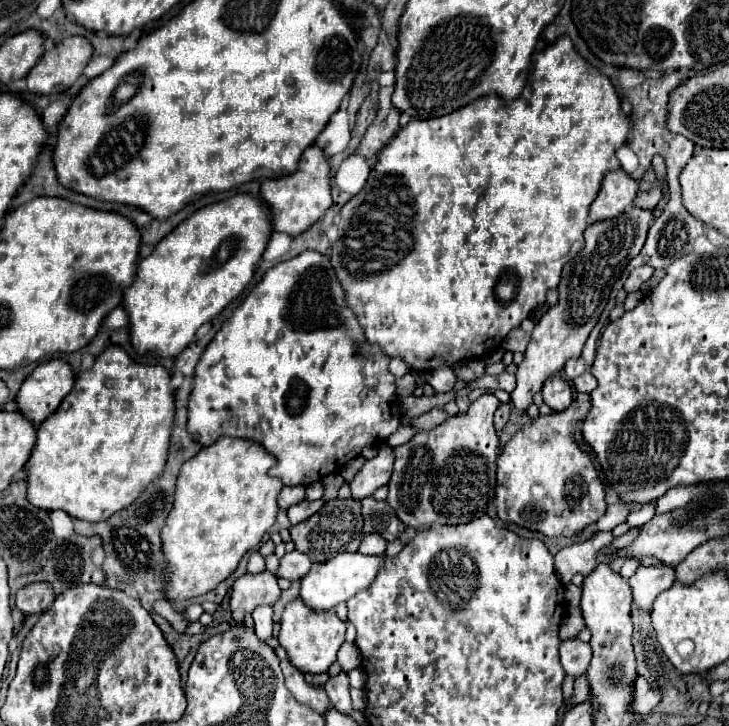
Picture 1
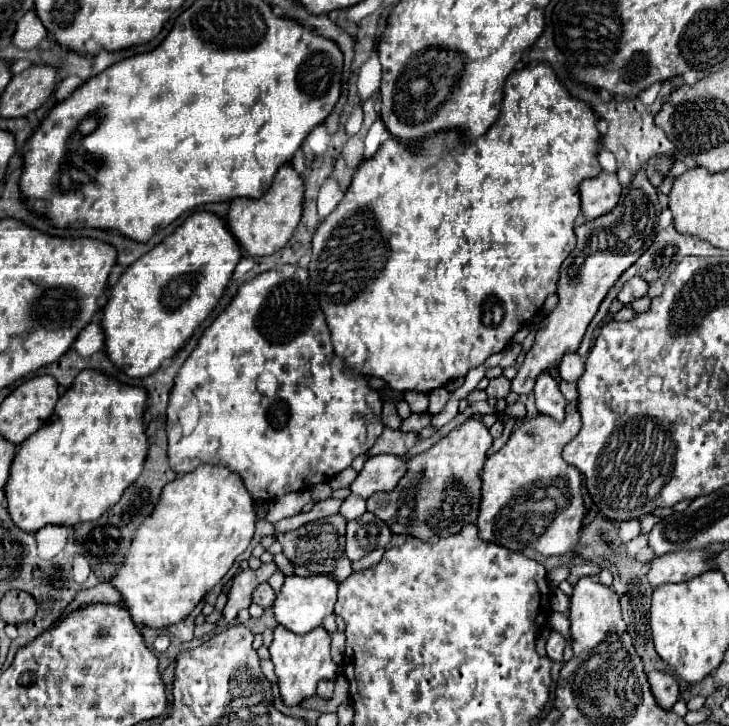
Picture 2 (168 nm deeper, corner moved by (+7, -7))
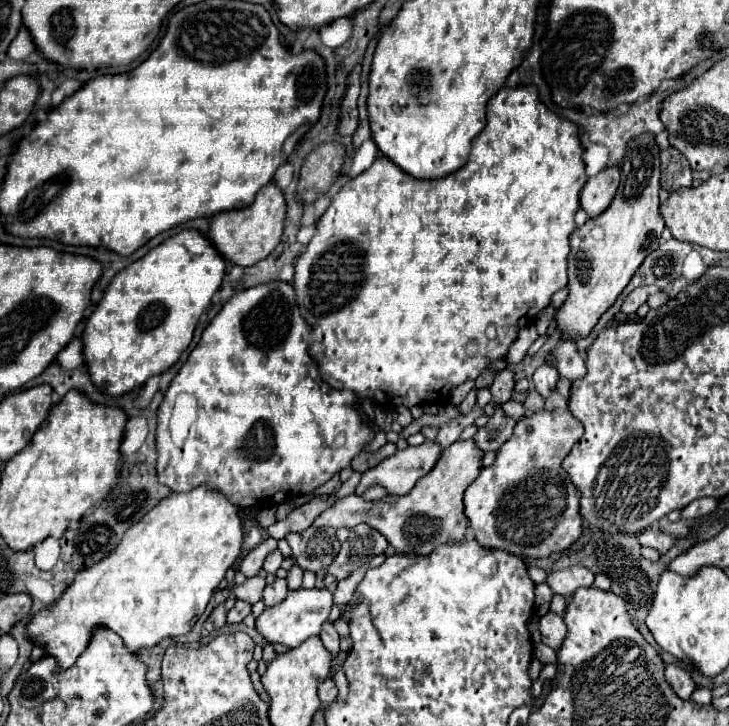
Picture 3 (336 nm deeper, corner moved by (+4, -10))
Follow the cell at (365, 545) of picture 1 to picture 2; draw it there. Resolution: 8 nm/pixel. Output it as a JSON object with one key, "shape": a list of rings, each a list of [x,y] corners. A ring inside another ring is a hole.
{"shape":[[[346,555],[342,557],[342,559],[338,559],[338,565],[336,565],[336,569],[334,569],[334,579],[338,579],[340,583],[344,581],[344,579],[348,579],[350,575],[352,575],[352,561],[350,559],[346,559]]]}

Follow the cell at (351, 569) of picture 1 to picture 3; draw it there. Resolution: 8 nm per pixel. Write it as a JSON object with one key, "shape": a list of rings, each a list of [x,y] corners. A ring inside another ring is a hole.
{"shape":[[[301,588],[301,590],[289,592],[285,602],[265,608],[263,614],[257,618],[255,628],[269,644],[283,644],[287,648],[295,648],[301,642],[305,642],[309,636],[319,636],[323,622],[329,618],[331,606],[333,606],[333,596],[327,588],[323,590]]]}

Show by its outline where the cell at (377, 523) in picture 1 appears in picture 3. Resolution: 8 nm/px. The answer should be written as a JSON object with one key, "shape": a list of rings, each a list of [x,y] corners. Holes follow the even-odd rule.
{"shape":[[[359,524],[351,530],[349,538],[343,542],[333,566],[329,568],[329,574],[335,574],[339,580],[347,578],[353,570],[367,564],[373,556],[383,554],[387,550],[389,542],[371,526]]]}

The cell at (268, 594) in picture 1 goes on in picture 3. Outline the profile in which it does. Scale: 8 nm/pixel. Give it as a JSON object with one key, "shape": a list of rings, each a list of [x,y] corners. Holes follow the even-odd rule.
{"shape":[[[277,578],[275,584],[265,586],[265,590],[263,590],[263,602],[265,602],[265,606],[275,606],[275,604],[283,602],[285,596],[287,596],[287,592],[289,592],[287,590],[287,582],[281,580],[281,578]]]}

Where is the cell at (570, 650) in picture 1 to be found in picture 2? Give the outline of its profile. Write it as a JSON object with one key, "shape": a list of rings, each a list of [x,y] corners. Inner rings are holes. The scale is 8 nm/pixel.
{"shape":[[[556,631],[550,633],[550,639],[546,643],[546,653],[552,661],[558,661],[558,663],[564,663],[564,647],[566,647],[566,641],[562,639],[562,635],[558,635]]]}

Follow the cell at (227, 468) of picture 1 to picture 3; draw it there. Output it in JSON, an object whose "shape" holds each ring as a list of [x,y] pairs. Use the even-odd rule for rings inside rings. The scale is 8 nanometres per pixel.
{"shape":[[[205,486],[191,490],[169,494],[163,498],[145,518],[131,526],[123,540],[117,544],[113,554],[85,566],[77,572],[75,580],[63,592],[63,596],[47,606],[41,608],[27,624],[27,638],[43,646],[45,656],[53,656],[57,666],[55,672],[67,670],[73,662],[85,652],[93,630],[95,628],[109,628],[123,638],[123,644],[131,652],[139,652],[143,648],[151,648],[159,644],[163,638],[175,638],[187,634],[193,624],[205,612],[213,590],[225,578],[225,572],[235,564],[243,544],[243,524],[237,514],[237,508],[215,490],[205,490]]]}

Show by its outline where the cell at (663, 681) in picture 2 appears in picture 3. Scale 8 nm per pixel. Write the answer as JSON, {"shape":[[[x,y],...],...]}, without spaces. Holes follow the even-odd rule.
{"shape":[[[669,664],[669,666],[665,668],[665,678],[667,678],[667,682],[673,686],[675,694],[679,694],[679,698],[685,698],[685,700],[691,698],[693,690],[695,690],[695,682],[693,682],[693,678],[689,676],[689,672],[685,672],[685,670],[683,670],[681,666],[677,666],[677,664]]]}

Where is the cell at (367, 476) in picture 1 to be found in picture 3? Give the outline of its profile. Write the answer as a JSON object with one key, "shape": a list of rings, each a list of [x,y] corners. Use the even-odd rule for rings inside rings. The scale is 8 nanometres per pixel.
{"shape":[[[425,440],[421,446],[415,446],[415,448],[397,450],[391,458],[383,460],[377,468],[371,468],[369,472],[363,474],[359,486],[355,488],[355,492],[361,496],[371,484],[381,484],[389,490],[389,494],[407,494],[417,484],[419,478],[423,478],[425,474],[429,474],[433,470],[439,456],[441,456],[441,446],[435,440]]]}

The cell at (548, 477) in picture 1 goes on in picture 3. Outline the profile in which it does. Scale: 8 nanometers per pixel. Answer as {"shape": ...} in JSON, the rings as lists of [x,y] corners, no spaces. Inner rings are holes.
{"shape":[[[539,410],[531,418],[525,416],[515,424],[511,438],[495,452],[491,466],[481,468],[477,480],[465,490],[465,516],[475,532],[475,540],[491,550],[505,550],[521,558],[549,558],[563,552],[581,536],[581,514],[577,502],[577,490],[569,482],[569,474],[561,468],[563,458],[573,444],[581,438],[583,426],[573,418],[569,410]]]}

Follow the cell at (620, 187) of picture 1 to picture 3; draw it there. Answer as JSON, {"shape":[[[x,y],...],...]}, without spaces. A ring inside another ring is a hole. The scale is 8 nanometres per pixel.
{"shape":[[[617,166],[605,168],[585,182],[585,186],[581,190],[581,208],[587,212],[589,218],[595,218],[609,206],[617,186],[619,186],[619,168]]]}

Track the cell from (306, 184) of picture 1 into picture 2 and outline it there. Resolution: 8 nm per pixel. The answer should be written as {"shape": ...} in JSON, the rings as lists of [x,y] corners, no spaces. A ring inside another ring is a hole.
{"shape":[[[288,163],[278,169],[270,191],[260,199],[234,199],[228,213],[228,227],[248,255],[272,255],[280,251],[294,235],[304,205],[304,181],[298,171]]]}

